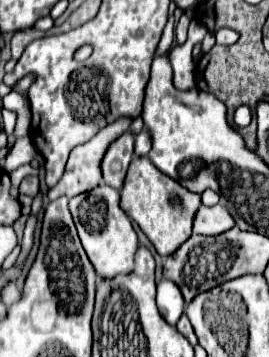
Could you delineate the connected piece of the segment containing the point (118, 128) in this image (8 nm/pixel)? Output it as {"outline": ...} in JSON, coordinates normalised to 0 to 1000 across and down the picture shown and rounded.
{"outline":[[[446,333],[424,339],[416,350],[387,356],[357,384],[342,384],[327,401],[290,406],[268,417],[238,496],[223,501],[216,518],[178,529],[178,557],[201,563],[223,546],[283,552],[297,541],[342,535],[357,518],[379,513],[379,485],[372,485],[372,451],[416,395],[446,384],[483,356],[491,333]]]}

